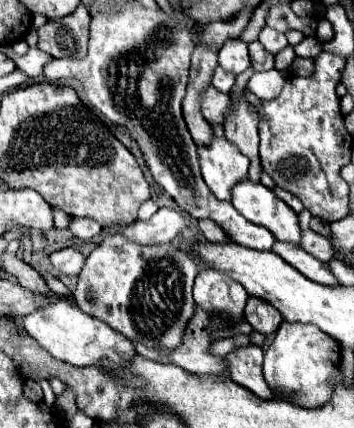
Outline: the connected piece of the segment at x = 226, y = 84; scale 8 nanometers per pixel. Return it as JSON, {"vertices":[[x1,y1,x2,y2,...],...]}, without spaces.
{"vertices":[[220,65,214,69,214,75,212,75,212,85,218,89,218,91,222,91,222,93,228,93,230,89,232,89,232,85,234,85,234,73,230,73,230,71,226,71,226,69,222,69]]}

